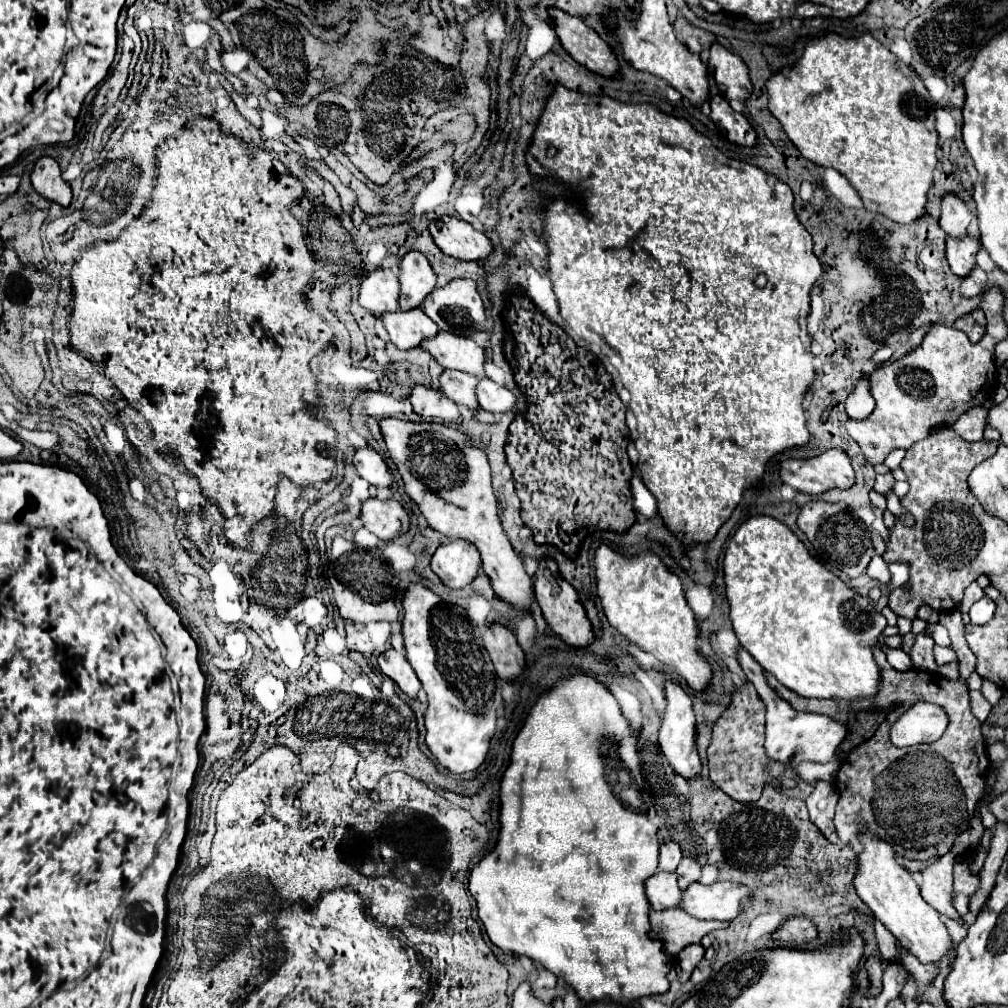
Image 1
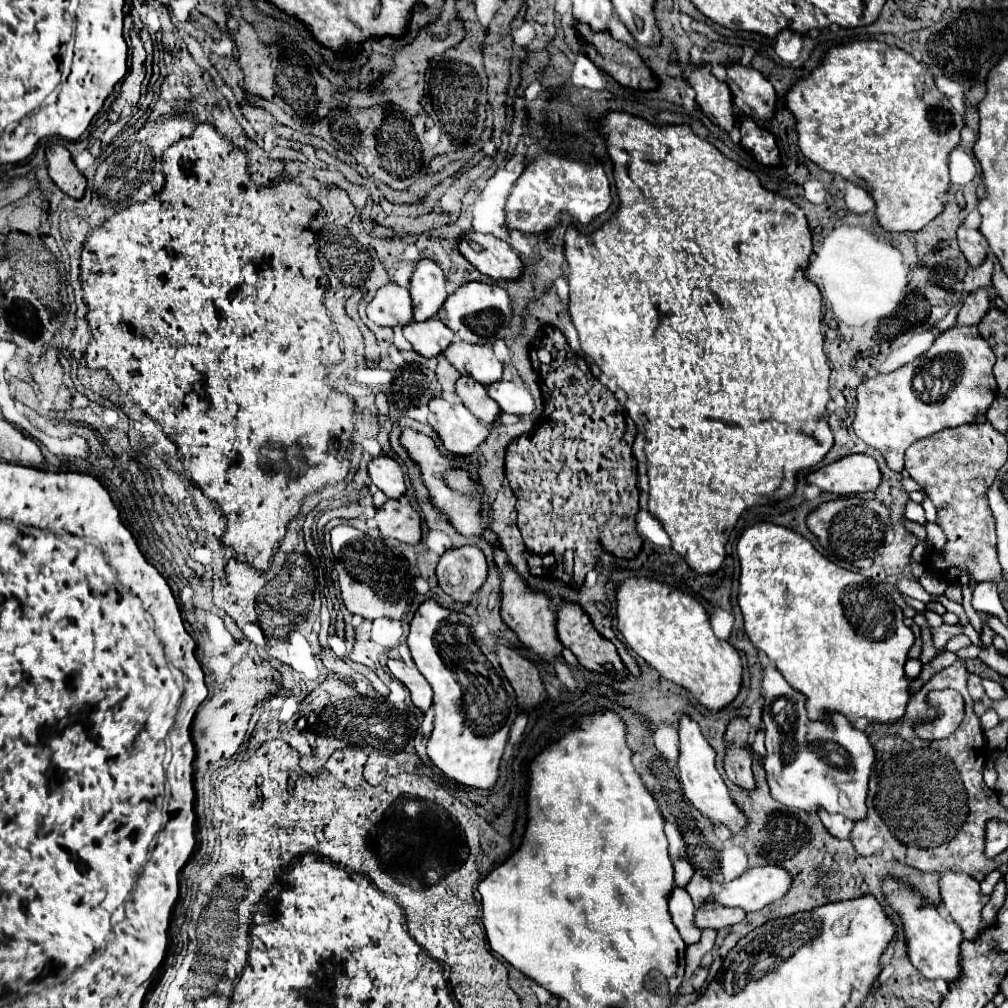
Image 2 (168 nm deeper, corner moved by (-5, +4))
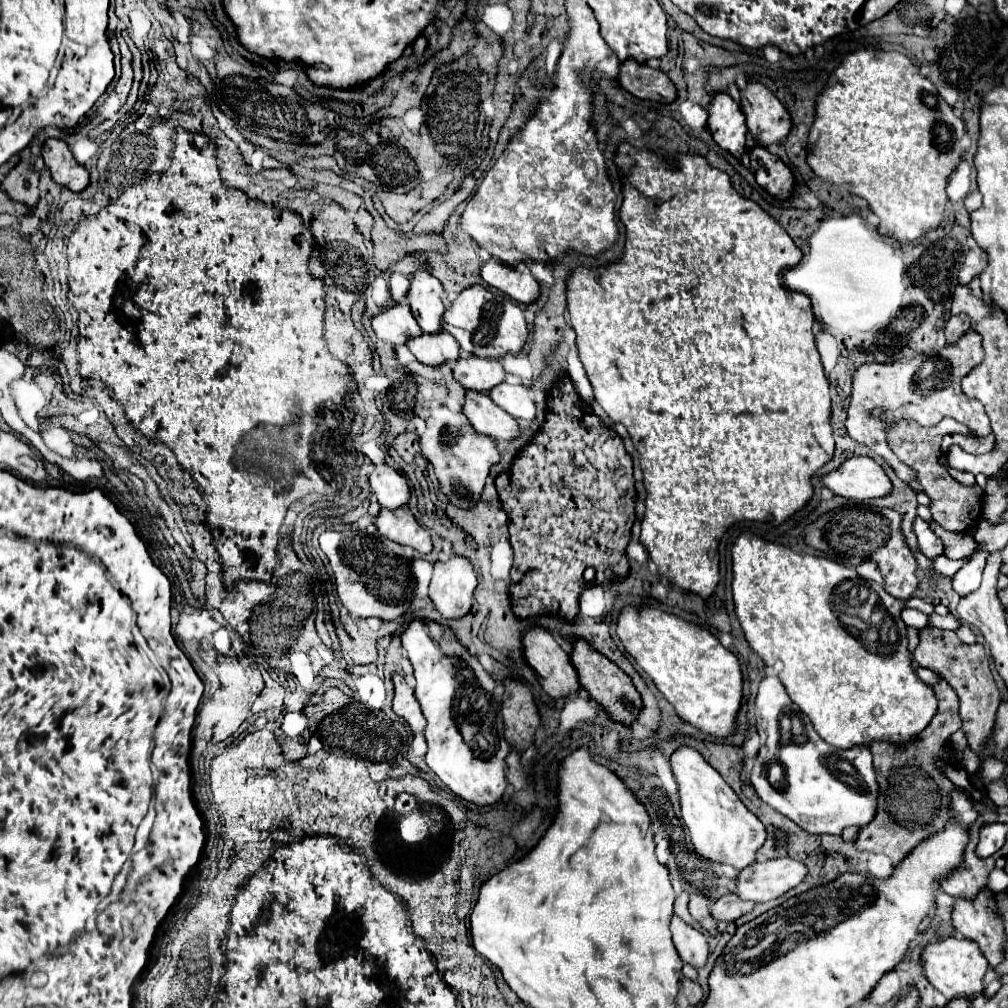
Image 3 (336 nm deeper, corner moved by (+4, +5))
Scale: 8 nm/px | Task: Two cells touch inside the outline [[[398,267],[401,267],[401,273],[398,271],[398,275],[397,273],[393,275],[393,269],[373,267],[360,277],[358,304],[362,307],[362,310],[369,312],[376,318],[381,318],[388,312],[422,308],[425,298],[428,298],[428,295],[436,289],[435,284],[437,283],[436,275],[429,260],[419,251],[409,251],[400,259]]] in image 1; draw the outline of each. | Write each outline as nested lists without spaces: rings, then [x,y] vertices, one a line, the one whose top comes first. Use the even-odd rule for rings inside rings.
[[[409,251],[400,259],[398,280],[400,283],[399,310],[409,311],[422,308],[425,298],[436,289],[436,275],[425,255]]]
[[[373,267],[360,277],[358,304],[362,310],[376,318],[399,310],[400,283],[393,272],[393,269]]]

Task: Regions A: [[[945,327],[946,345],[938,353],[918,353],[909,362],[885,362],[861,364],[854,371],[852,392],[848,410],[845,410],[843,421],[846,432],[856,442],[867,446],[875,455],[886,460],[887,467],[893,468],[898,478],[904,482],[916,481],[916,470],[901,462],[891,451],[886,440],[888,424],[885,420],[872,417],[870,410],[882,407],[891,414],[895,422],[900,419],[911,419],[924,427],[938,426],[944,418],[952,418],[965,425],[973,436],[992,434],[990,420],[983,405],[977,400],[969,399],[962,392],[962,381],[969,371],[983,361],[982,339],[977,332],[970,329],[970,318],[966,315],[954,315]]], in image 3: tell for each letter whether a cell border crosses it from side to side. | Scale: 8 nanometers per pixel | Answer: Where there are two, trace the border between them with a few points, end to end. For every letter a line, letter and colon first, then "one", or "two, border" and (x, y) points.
A: two, border (969, 329), (955, 342), (946, 345)

